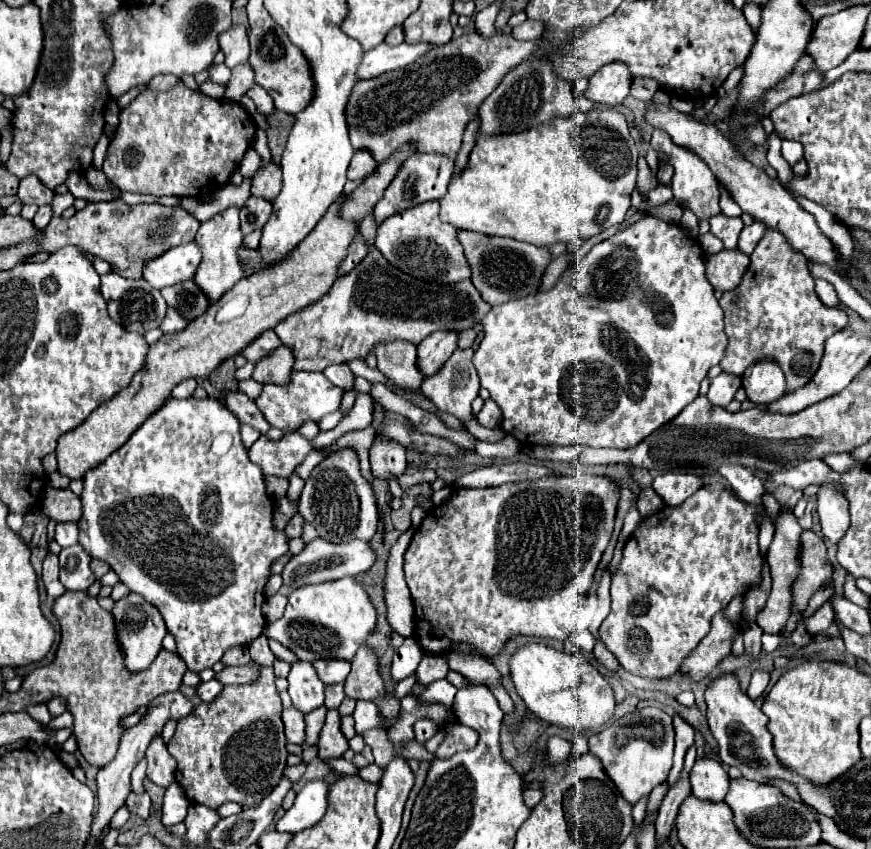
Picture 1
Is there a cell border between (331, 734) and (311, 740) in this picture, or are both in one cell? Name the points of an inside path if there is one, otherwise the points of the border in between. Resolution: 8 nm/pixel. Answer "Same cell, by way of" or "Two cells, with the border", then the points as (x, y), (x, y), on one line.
Two cells, with the border (317, 746), (319, 735), (322, 731), (322, 728), (324, 727), (326, 714), (328, 713), (329, 709)

